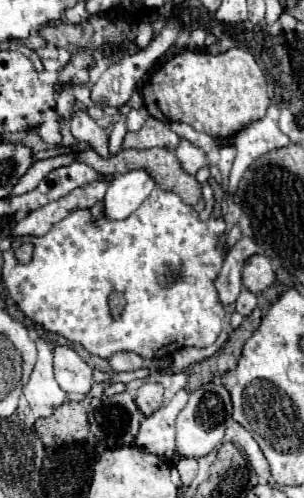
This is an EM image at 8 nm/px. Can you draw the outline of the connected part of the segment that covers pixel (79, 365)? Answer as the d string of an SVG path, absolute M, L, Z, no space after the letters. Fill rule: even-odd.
M66 345L54 347L54 375L66 393L86 395L94 383L92 369L74 349Z

